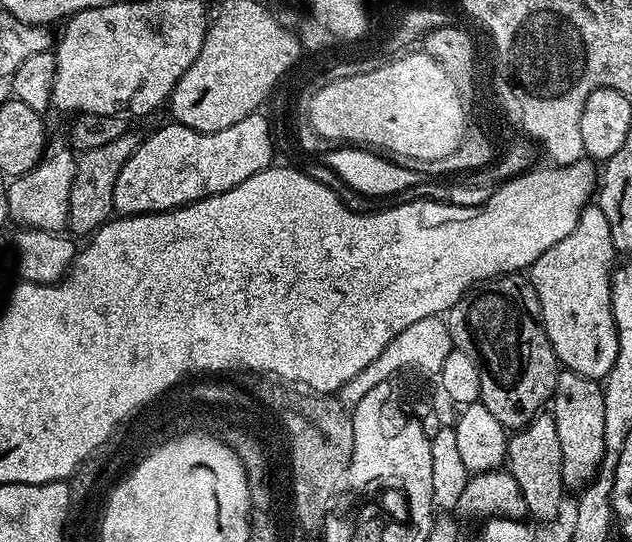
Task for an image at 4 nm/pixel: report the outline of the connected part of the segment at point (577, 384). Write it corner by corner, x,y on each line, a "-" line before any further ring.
562,369
557,375
557,383
551,399
551,413
555,420
555,433
559,436
559,452
563,452
561,465
562,487
580,491
597,475
603,460
603,396
605,395
600,381
579,376
575,372

